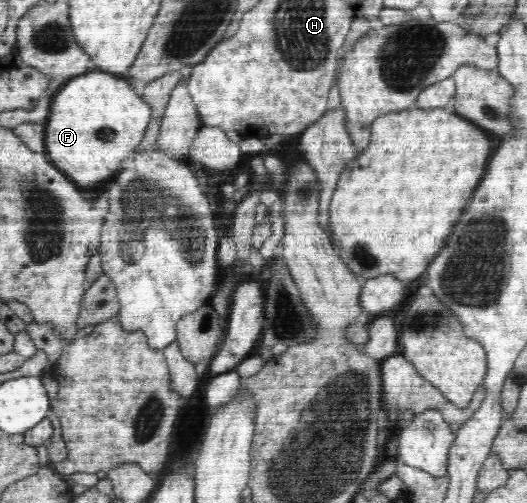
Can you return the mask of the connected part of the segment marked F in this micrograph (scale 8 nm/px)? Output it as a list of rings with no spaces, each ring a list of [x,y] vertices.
[[[90,72],[76,76],[53,96],[49,116],[44,121],[44,153],[49,157],[49,161],[58,170],[62,170],[70,180],[74,180],[80,186],[90,186],[94,182],[106,180],[108,176],[120,170],[124,156],[136,150],[136,146],[140,144],[150,117],[150,105],[145,103],[144,97],[140,98],[130,88],[126,79],[120,80],[108,72]]]

